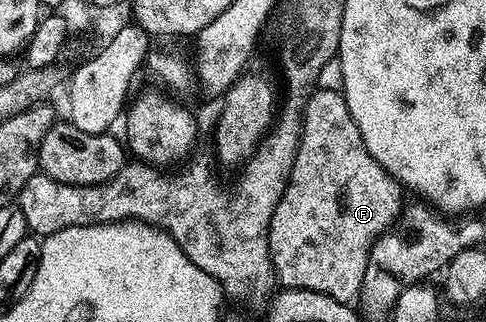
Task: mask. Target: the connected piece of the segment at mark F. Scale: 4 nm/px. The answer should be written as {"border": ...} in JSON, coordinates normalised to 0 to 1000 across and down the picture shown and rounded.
{"border":[[[646,276],[628,326],[619,432],[595,565],[553,699],[553,780],[572,879],[591,901],[646,901],[681,919],[691,938],[724,941],[741,916],[763,770],[815,702],[829,661],[825,602],[825,568],[784,519],[763,472],[755,472],[755,447],[747,447],[747,422],[722,360],[722,335],[714,335],[708,289]]]}

